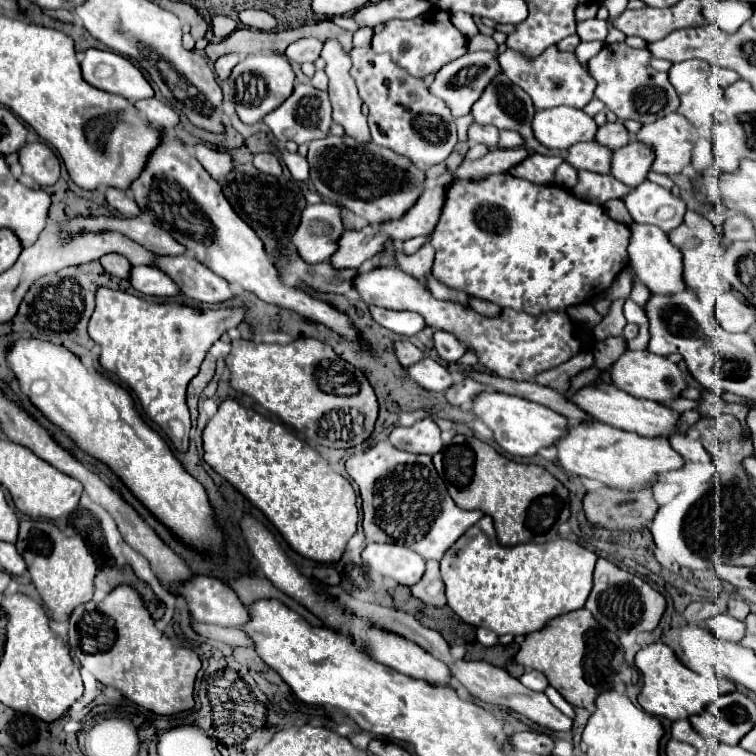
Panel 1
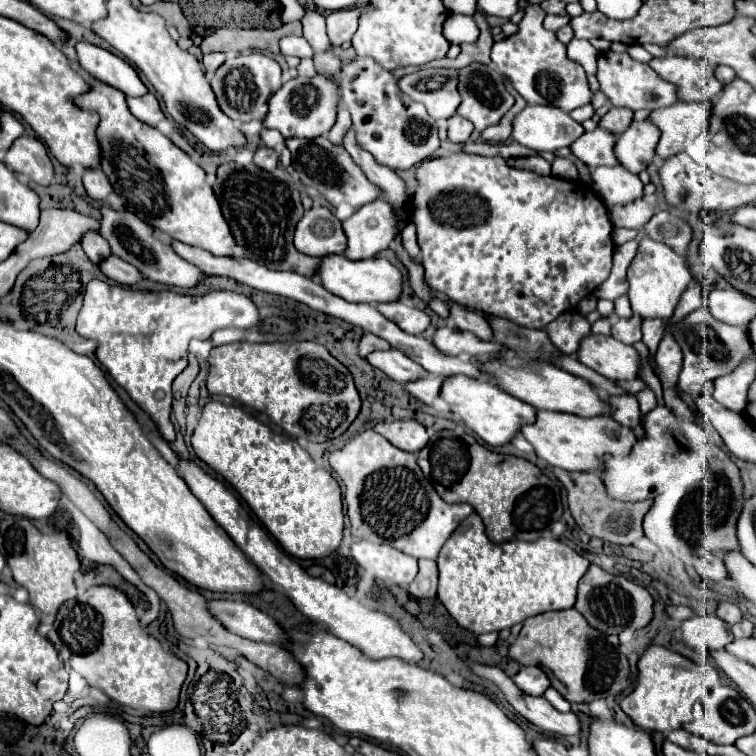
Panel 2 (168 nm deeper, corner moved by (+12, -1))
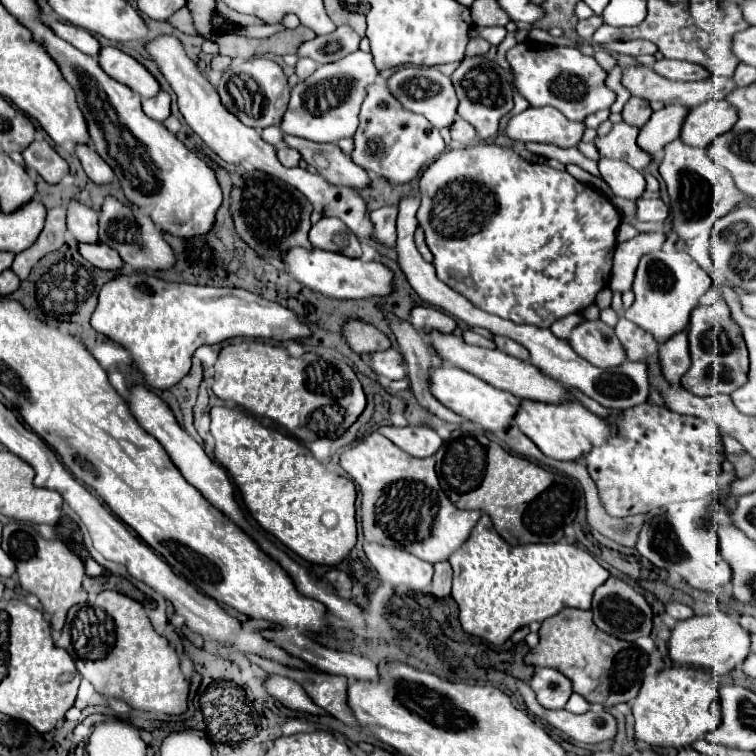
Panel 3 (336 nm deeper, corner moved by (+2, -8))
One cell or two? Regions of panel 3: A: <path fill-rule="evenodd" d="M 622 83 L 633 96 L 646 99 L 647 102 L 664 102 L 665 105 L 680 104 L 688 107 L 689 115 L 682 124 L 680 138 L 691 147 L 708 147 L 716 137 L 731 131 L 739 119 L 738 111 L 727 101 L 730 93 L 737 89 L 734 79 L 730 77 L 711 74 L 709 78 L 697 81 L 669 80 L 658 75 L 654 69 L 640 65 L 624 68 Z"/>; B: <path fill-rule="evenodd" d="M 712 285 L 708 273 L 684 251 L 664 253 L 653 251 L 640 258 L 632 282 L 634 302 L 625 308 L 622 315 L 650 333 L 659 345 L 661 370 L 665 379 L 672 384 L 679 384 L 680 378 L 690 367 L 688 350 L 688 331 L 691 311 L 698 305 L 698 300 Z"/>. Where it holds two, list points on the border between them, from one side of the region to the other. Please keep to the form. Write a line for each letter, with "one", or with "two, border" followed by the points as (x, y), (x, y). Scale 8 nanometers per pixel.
A: two, border (726, 100), (712, 98), (689, 109)
B: two, border (686, 330), (673, 334), (659, 346)

